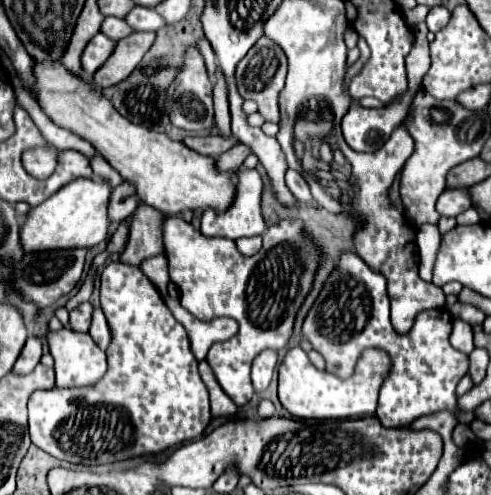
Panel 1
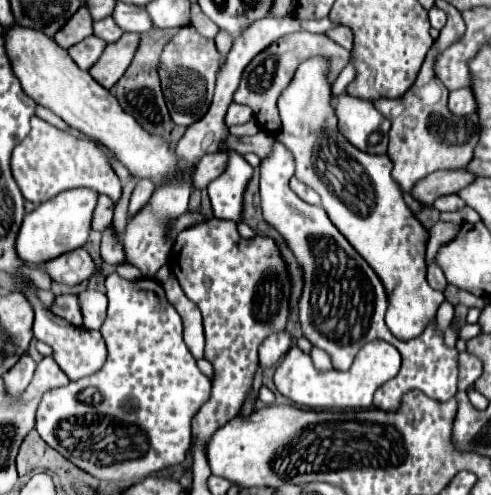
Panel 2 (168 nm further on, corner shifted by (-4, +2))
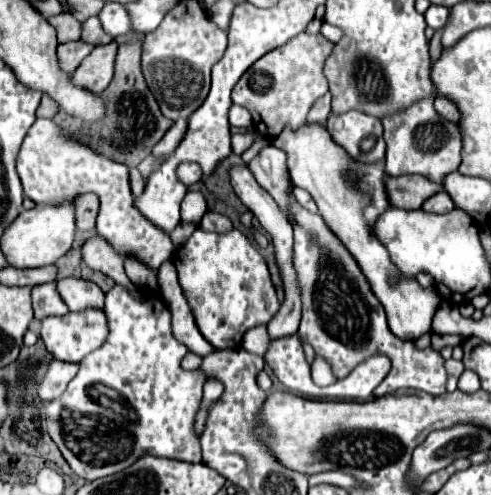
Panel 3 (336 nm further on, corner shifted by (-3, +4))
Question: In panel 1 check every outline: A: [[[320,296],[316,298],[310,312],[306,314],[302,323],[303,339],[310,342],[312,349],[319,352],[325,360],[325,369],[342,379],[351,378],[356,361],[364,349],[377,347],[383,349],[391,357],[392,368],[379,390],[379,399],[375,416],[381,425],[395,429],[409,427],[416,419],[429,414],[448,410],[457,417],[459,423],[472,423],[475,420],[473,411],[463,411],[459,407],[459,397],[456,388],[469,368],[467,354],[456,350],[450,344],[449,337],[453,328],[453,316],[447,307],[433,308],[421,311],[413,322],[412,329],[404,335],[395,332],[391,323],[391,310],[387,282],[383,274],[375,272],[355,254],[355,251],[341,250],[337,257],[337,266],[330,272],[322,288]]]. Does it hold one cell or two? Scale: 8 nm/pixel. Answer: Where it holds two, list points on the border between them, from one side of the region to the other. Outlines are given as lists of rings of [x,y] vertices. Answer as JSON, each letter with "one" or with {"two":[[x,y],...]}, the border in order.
{"A":"one"}

